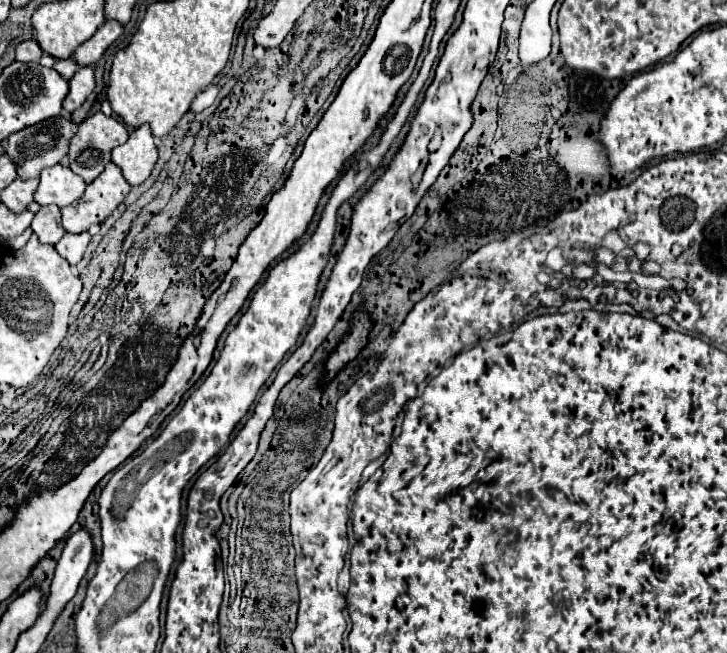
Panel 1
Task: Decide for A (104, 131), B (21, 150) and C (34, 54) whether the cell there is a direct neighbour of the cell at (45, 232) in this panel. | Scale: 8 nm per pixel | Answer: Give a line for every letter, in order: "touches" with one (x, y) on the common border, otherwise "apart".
A: apart
B: apart
C: apart

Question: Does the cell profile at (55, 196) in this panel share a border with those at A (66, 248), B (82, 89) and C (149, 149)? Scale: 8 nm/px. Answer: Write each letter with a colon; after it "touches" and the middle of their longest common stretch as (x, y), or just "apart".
A: apart
B: apart
C: apart

